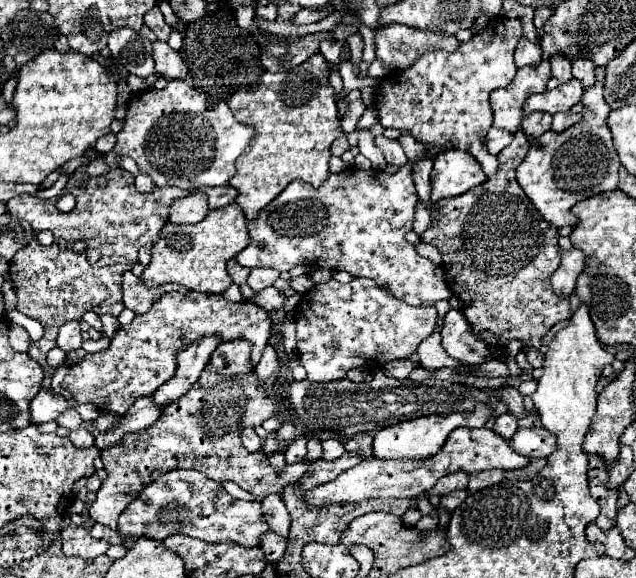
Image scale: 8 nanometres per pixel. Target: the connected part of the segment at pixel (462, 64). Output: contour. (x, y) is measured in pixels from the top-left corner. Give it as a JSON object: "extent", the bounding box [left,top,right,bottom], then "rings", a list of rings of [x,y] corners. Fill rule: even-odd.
{"extent":[375,17,521,177],"rings":[[[501,17],[497,23],[489,23],[481,33],[473,35],[471,41],[461,43],[457,51],[427,51],[423,53],[411,67],[393,71],[387,75],[375,91],[375,109],[379,113],[379,121],[383,127],[403,129],[413,135],[419,143],[431,147],[453,147],[471,153],[483,167],[483,171],[491,177],[497,171],[497,157],[493,157],[485,147],[487,129],[493,123],[493,109],[489,105],[489,93],[493,89],[505,87],[513,81],[517,67],[513,61],[513,53],[517,41],[521,39],[521,23],[517,19]]]}

